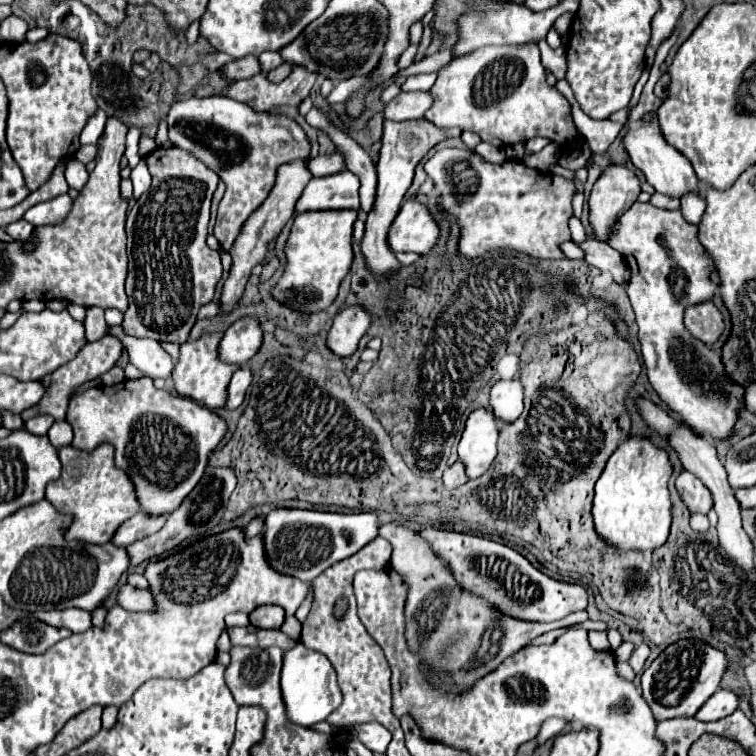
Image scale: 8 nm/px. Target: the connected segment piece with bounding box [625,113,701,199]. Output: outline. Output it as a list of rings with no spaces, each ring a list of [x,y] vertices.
[[[647,113],[643,117],[643,125],[639,129],[629,131],[625,135],[625,149],[629,151],[633,165],[645,173],[647,183],[651,187],[655,187],[657,193],[663,193],[663,195],[673,197],[673,199],[681,199],[687,193],[701,193],[701,185],[699,185],[699,179],[691,167],[691,161],[687,161],[687,157],[683,157],[677,149],[673,149],[665,141],[653,113]]]

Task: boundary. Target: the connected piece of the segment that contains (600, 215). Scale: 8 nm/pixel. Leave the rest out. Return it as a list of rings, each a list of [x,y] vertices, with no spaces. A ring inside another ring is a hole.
[[[609,165],[589,197],[589,221],[595,229],[595,237],[605,241],[613,223],[637,201],[641,183],[633,171],[623,165]]]

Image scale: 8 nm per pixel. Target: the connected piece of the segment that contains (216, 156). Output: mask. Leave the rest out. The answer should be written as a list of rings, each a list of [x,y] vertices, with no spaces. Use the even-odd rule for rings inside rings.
[[[229,97],[179,99],[171,105],[167,121],[169,121],[171,143],[193,153],[201,161],[205,161],[205,165],[209,165],[227,183],[227,191],[219,203],[221,213],[217,211],[217,223],[215,223],[215,237],[225,251],[229,251],[233,247],[233,243],[239,237],[241,227],[249,219],[249,215],[267,199],[267,195],[273,187],[273,181],[275,181],[277,167],[293,161],[293,159],[307,159],[309,151],[311,151],[305,131],[293,119],[289,119],[285,115],[273,115],[273,113],[255,113],[249,105],[229,99]]]

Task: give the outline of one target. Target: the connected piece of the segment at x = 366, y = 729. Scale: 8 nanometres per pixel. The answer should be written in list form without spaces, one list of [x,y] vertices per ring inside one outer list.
[[[363,723],[361,725],[347,726],[349,733],[353,733],[367,749],[371,751],[379,751],[385,753],[389,741],[391,741],[391,733],[381,725],[381,723]]]

